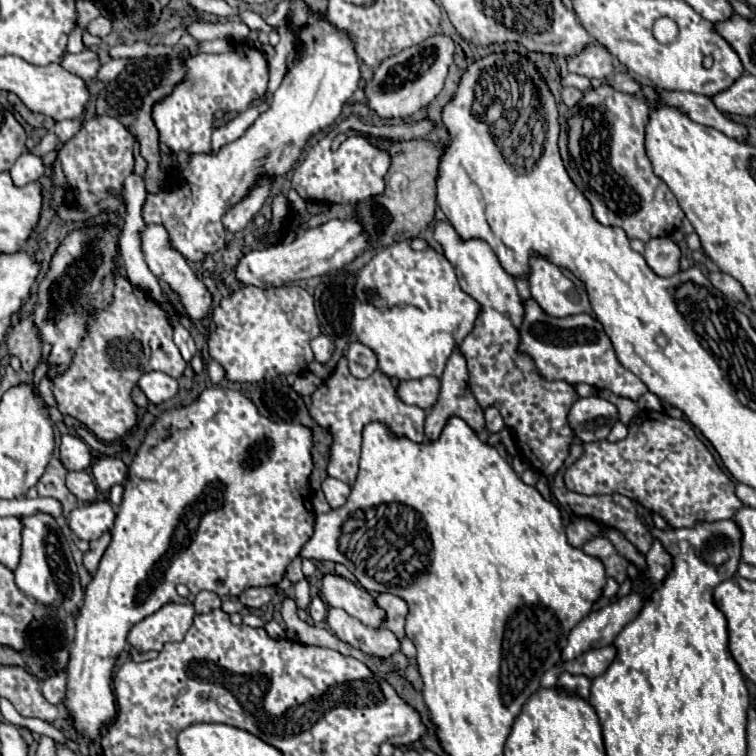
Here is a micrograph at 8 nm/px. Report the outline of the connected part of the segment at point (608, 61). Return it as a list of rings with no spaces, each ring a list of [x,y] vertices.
[[[592,41],[578,55],[568,59],[568,71],[584,75],[588,79],[598,77],[604,81],[614,71],[614,55],[600,43]]]

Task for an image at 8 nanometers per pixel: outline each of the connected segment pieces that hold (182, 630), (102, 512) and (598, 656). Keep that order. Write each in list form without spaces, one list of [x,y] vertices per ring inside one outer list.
[[[166,603],[162,609],[158,609],[130,629],[128,643],[142,653],[150,649],[160,651],[164,643],[184,639],[186,631],[192,625],[192,617],[192,603]]]
[[[94,501],[94,503],[88,503],[88,505],[76,507],[68,515],[68,525],[70,525],[72,533],[78,539],[94,541],[104,531],[112,529],[114,517],[116,517],[116,513],[110,507],[110,503],[106,503],[106,501]]]
[[[612,645],[596,651],[586,651],[584,657],[580,657],[580,661],[574,659],[572,663],[564,665],[564,671],[570,671],[574,675],[586,675],[592,679],[596,675],[602,675],[614,657],[616,657],[616,649]]]

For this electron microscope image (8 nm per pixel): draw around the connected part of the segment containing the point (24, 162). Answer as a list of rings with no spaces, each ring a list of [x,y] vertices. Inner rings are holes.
[[[22,153],[16,163],[12,165],[10,169],[10,175],[12,175],[12,181],[22,187],[24,183],[30,183],[30,181],[38,181],[40,175],[44,173],[44,163],[42,163],[42,157],[38,155],[32,155],[32,153]]]

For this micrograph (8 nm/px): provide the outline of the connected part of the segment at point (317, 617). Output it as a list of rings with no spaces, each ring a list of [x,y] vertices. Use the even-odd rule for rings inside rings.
[[[314,597],[312,599],[312,603],[310,603],[310,607],[308,607],[308,613],[310,613],[310,617],[316,621],[316,623],[322,623],[324,619],[326,619],[326,603],[320,599],[320,597]]]

